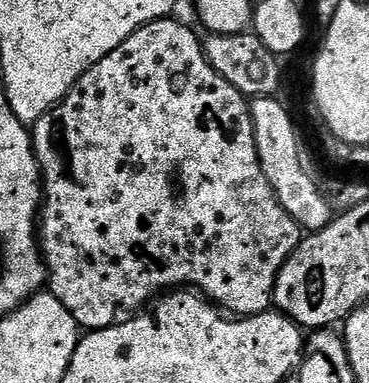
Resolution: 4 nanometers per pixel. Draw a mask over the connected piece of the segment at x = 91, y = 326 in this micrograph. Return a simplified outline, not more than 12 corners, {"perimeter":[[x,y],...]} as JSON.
{"perimeter":[[173,16],[33,124],[84,331],[266,314],[301,227]]}

